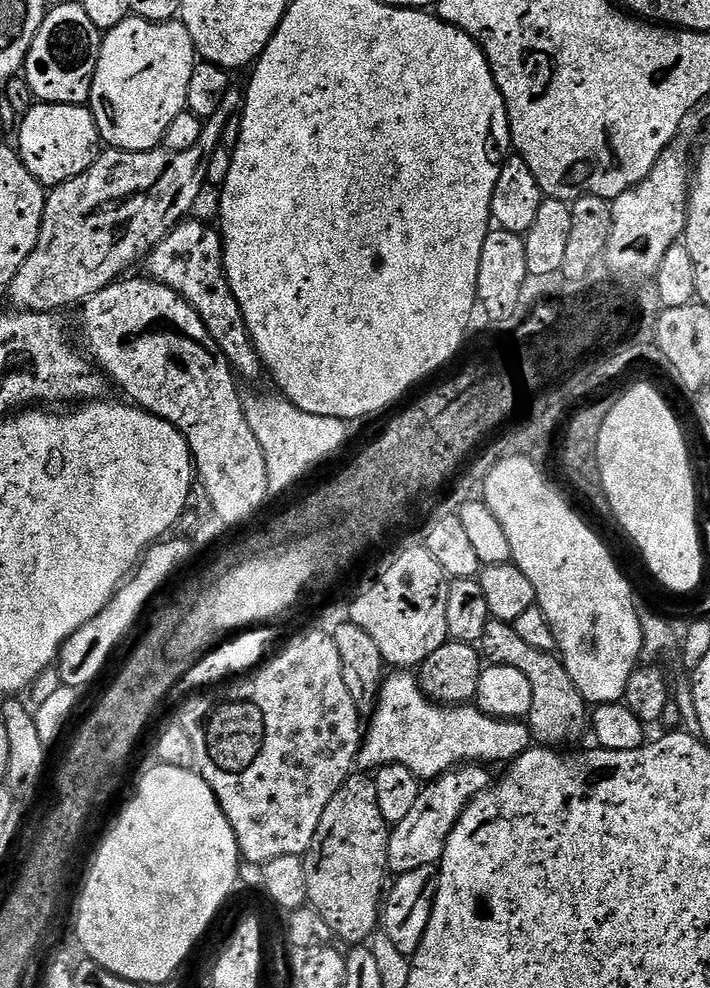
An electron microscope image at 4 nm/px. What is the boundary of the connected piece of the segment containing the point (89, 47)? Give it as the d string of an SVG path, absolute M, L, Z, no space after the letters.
M79 2L49 7L34 38L34 46L30 46L22 73L35 99L46 104L87 105L92 94L94 70L100 57L101 39L101 29L90 22L90 17Z

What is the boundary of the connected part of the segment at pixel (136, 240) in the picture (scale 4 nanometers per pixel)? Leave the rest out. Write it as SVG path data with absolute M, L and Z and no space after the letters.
M236 86L224 94L224 104L212 116L207 117L200 141L185 152L153 150L151 152L124 152L120 148L101 151L85 172L70 178L65 184L47 193L42 226L38 234L38 246L22 262L22 270L14 274L6 295L12 299L11 307L22 312L59 313L59 308L71 304L83 305L108 284L114 284L125 275L131 264L145 259L156 245L168 237L168 233L191 213L199 190L209 183L208 171L212 168L212 151L221 143L229 116L242 108L242 92Z

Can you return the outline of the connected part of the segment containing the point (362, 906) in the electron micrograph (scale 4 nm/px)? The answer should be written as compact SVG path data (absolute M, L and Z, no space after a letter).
M353 774L342 782L338 794L330 798L330 806L322 810L322 822L314 830L314 842L302 859L305 868L305 894L307 903L330 926L337 941L345 940L348 946L360 946L377 931L382 920L382 882L388 871L388 834L390 826L378 810L378 793L374 790L372 776Z

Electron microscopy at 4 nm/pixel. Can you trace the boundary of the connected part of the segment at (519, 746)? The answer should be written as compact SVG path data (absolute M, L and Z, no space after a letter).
M408 670L393 671L385 679L380 694L376 697L376 707L372 709L370 719L372 721L369 724L367 721L366 731L362 736L359 767L364 770L375 770L387 764L401 764L424 782L434 780L443 772L451 772L466 764L490 766L498 760L511 762L534 744L532 731L524 720L499 720L475 706L437 704L424 695L420 689L419 679Z

